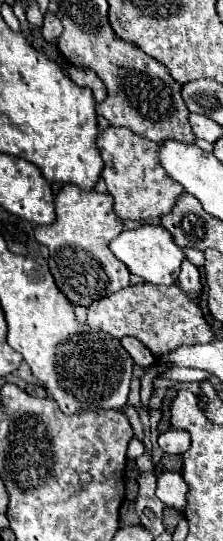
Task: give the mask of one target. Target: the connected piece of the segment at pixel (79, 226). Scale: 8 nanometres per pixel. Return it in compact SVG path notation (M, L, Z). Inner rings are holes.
M66 184L62 186L62 190L56 194L54 198L54 206L56 206L56 222L50 226L38 226L34 230L34 236L40 244L48 246L50 250L50 258L48 258L48 266L50 272L54 276L54 282L58 284L60 292L74 304L74 306L90 306L92 302L102 300L102 296L110 296L122 288L126 288L130 284L130 272L128 268L110 252L108 244L110 240L114 240L120 232L122 232L122 220L114 214L112 210L114 198L110 194L98 194L94 190L84 192L78 186Z

